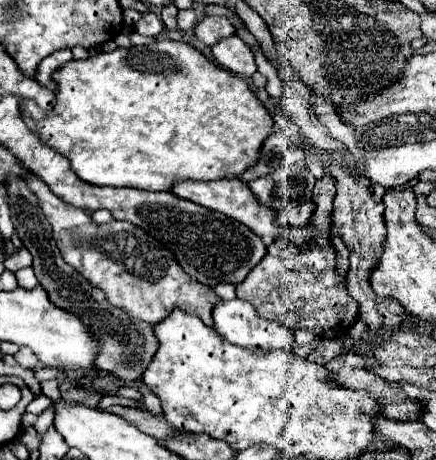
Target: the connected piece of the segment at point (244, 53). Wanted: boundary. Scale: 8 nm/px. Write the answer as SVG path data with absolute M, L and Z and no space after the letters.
M238 35L218 39L210 49L212 49L212 55L218 61L218 65L222 65L224 69L228 69L236 75L250 77L256 71L252 51Z

